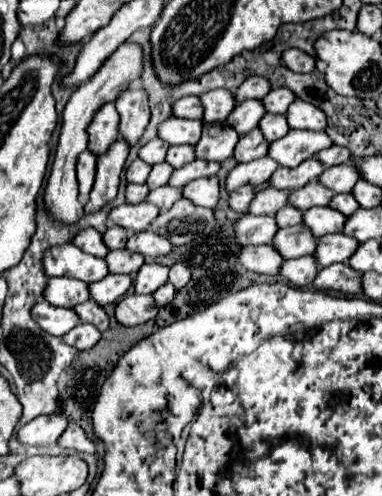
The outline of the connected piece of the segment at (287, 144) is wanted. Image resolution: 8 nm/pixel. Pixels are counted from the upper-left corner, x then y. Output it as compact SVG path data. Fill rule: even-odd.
M290 129L282 139L270 143L268 155L284 167L298 167L302 161L314 157L318 151L330 147L330 137L320 133L308 133L300 129Z

